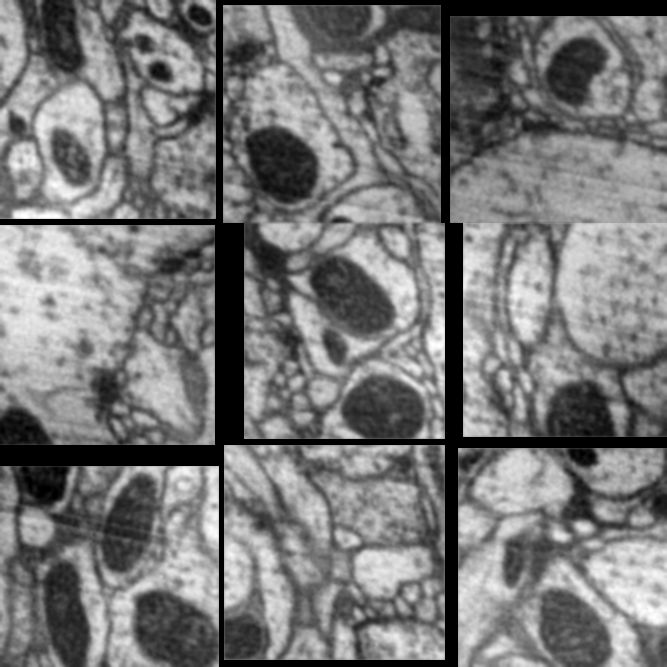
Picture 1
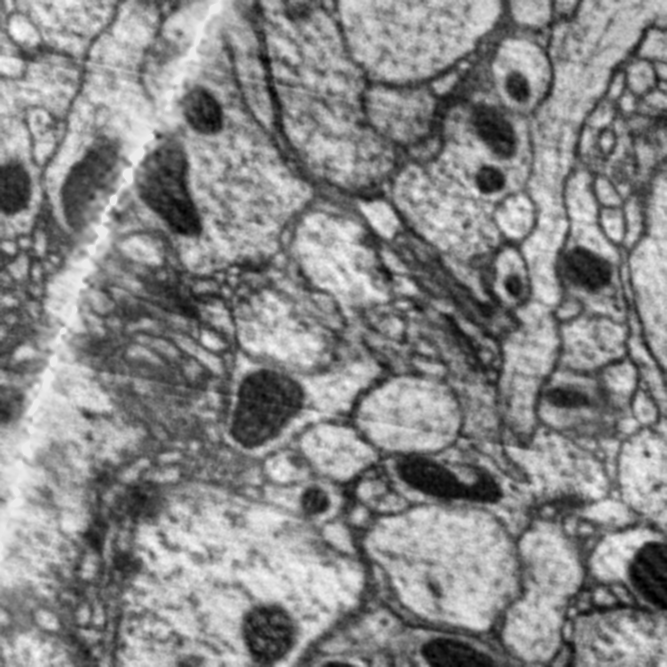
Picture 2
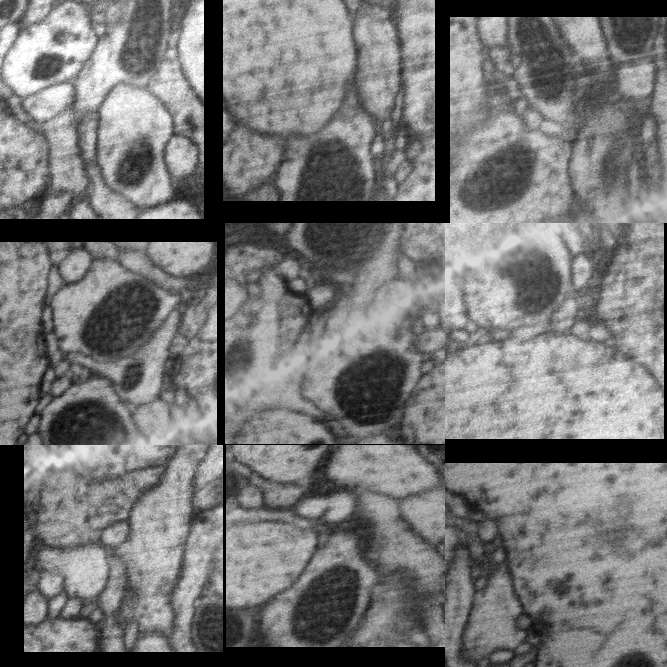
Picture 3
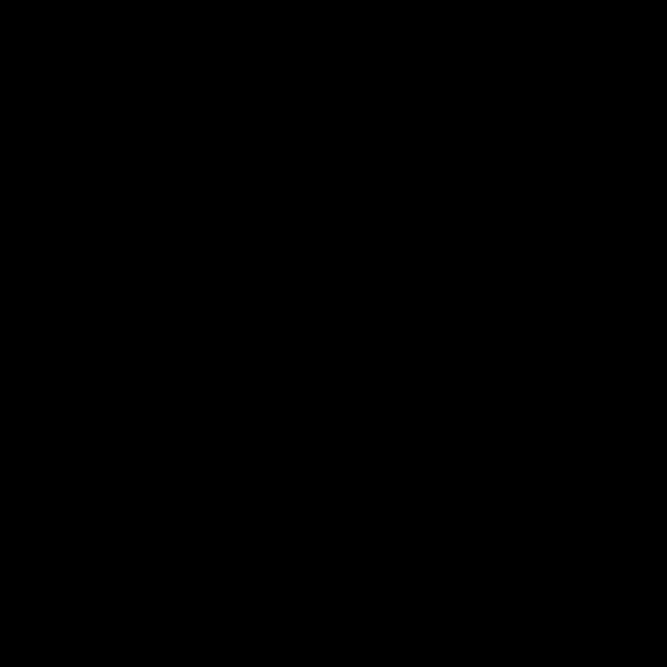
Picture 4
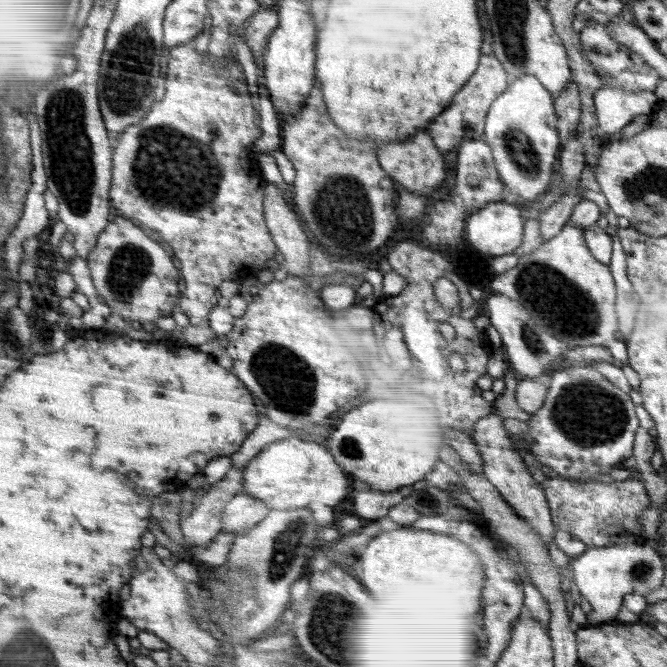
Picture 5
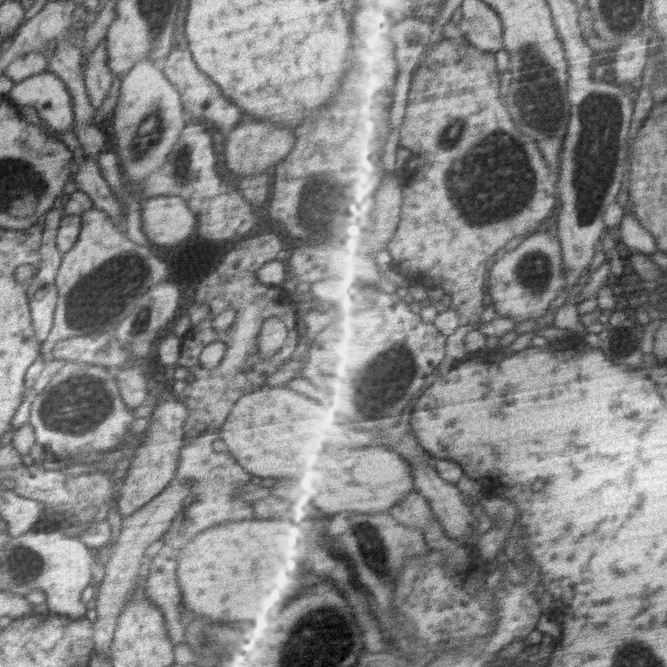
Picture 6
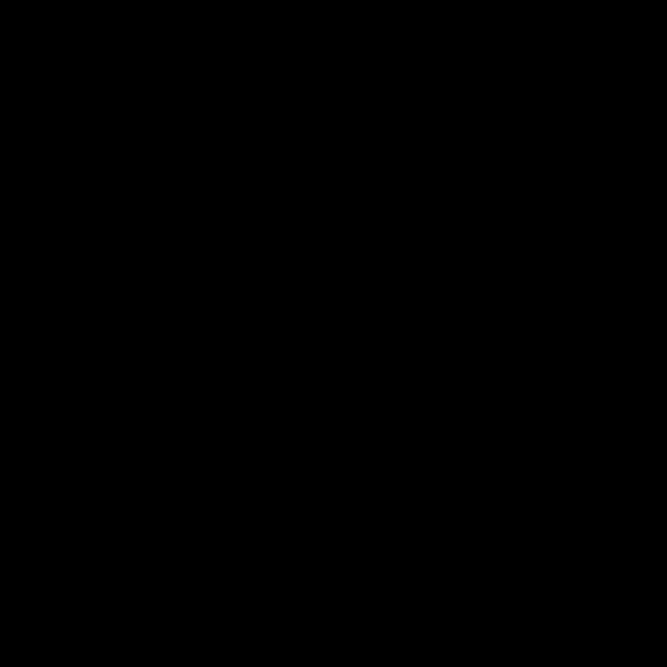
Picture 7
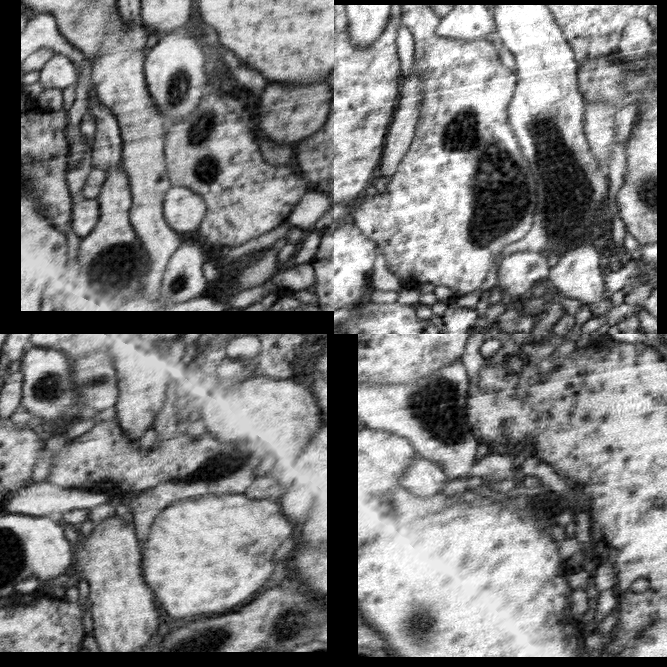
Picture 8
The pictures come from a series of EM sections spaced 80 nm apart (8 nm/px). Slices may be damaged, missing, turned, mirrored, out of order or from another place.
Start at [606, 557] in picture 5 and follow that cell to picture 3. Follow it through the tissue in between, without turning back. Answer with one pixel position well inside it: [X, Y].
[85, 569]

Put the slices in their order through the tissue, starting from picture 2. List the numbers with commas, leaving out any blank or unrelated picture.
2, 8, 6, 5, 1, 3

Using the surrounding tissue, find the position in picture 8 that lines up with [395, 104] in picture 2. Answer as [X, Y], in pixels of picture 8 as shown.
[301, 95]

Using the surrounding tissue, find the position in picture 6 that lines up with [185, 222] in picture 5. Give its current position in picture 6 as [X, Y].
[479, 229]

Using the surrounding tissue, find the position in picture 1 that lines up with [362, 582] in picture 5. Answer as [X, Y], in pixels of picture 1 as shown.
[597, 585]

